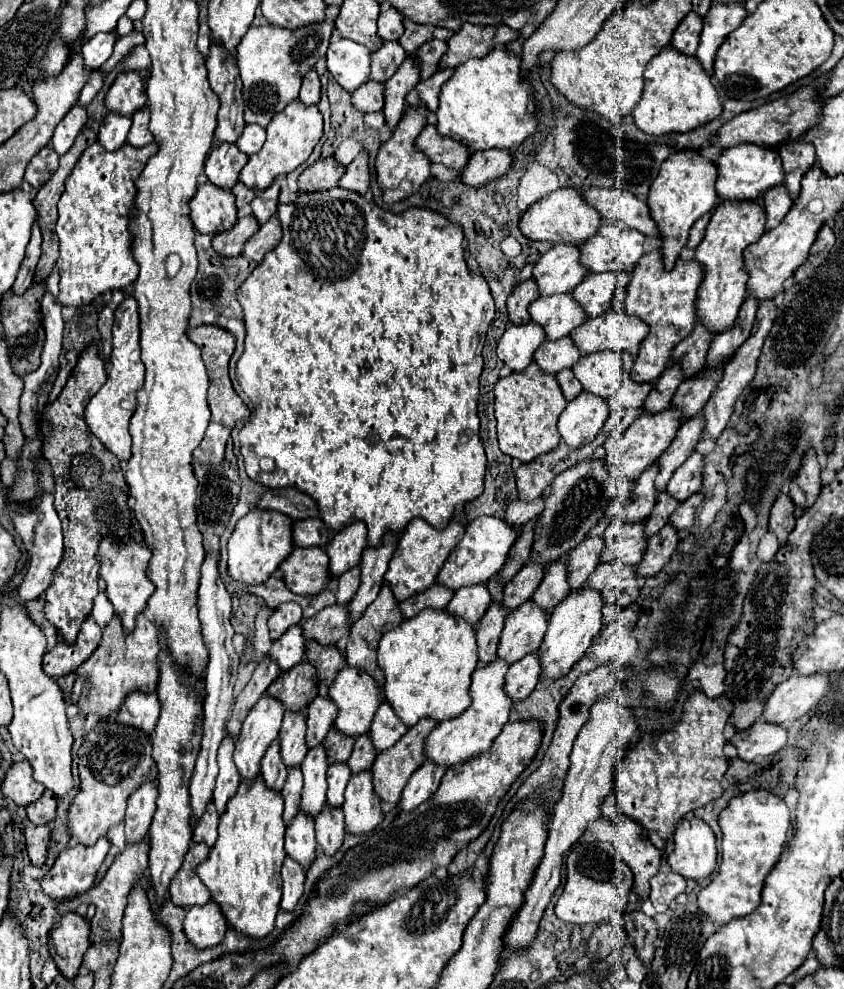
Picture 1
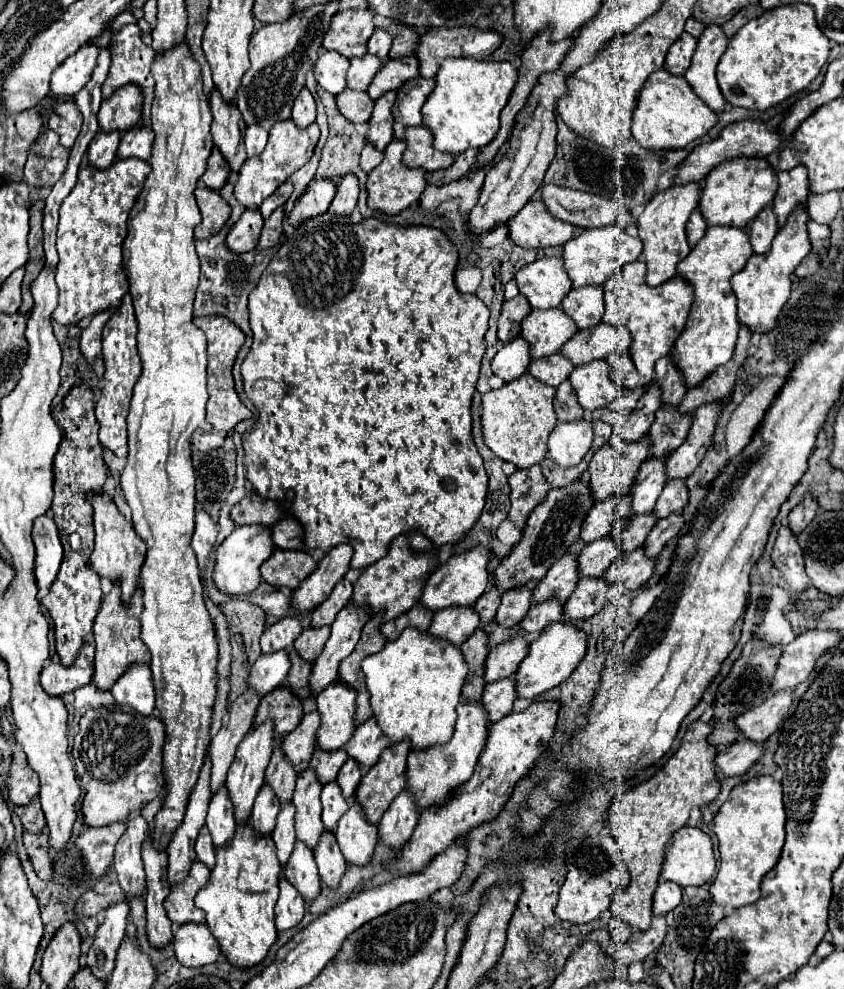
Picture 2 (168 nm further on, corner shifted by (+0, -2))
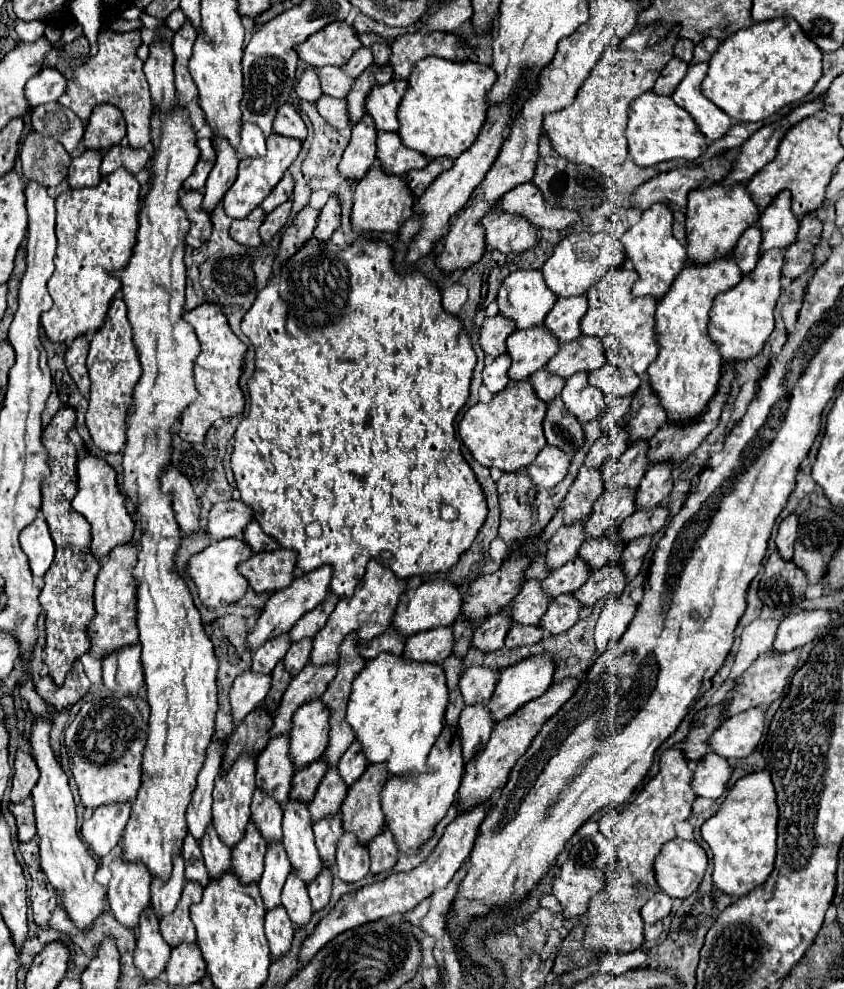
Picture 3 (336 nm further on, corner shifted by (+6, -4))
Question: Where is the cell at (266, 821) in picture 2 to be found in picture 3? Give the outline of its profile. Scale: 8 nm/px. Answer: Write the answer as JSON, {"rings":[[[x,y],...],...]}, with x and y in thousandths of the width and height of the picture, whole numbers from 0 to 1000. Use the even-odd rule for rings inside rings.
{"rings":[[[295,831],[288,849],[276,855],[276,882],[286,882],[286,890],[293,890],[288,894],[305,892],[309,888],[314,859],[316,859],[314,847],[305,839],[305,835]]]}

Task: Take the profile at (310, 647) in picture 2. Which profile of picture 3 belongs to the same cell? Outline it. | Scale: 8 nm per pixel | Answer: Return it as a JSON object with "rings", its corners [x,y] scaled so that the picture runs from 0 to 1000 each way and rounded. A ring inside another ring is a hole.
{"rings":[[[359,645],[359,647],[345,651],[345,655],[340,657],[340,661],[335,665],[338,675],[340,675],[342,681],[350,684],[361,675],[361,671],[366,669],[366,663],[368,663],[368,655],[371,655],[368,645]]]}

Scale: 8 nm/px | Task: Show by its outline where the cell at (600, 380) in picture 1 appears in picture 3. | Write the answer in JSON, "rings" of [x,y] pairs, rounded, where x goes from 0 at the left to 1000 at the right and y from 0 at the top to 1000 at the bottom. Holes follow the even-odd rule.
{"rings":[[[695,376],[679,378],[665,396],[672,415],[681,419],[686,427],[698,427],[712,421],[712,417],[717,415],[714,400],[717,398],[710,392],[695,386]]]}

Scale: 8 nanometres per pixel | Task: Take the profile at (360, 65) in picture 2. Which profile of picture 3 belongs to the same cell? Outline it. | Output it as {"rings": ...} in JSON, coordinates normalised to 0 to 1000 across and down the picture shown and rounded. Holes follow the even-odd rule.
{"rings":[[[399,67],[378,69],[378,77],[380,77],[383,93],[390,97],[397,97],[397,99],[409,99],[421,85],[421,79],[411,77],[406,73],[406,69],[399,69]]]}

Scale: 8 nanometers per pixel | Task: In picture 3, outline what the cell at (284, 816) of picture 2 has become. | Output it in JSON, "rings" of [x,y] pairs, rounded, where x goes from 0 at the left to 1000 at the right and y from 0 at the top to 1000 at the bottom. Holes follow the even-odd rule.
{"rings":[[[321,851],[314,863],[314,882],[307,890],[309,908],[316,920],[333,914],[333,898],[338,894],[340,884],[345,882],[345,872],[340,868],[340,861],[335,857],[335,851]]]}

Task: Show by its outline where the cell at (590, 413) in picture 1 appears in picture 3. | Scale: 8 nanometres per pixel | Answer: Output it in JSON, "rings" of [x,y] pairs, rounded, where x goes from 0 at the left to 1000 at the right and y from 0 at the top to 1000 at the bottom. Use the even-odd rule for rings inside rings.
{"rings":[[[648,449],[636,465],[627,471],[627,481],[636,489],[636,493],[655,493],[674,475],[674,461],[660,453]]]}

